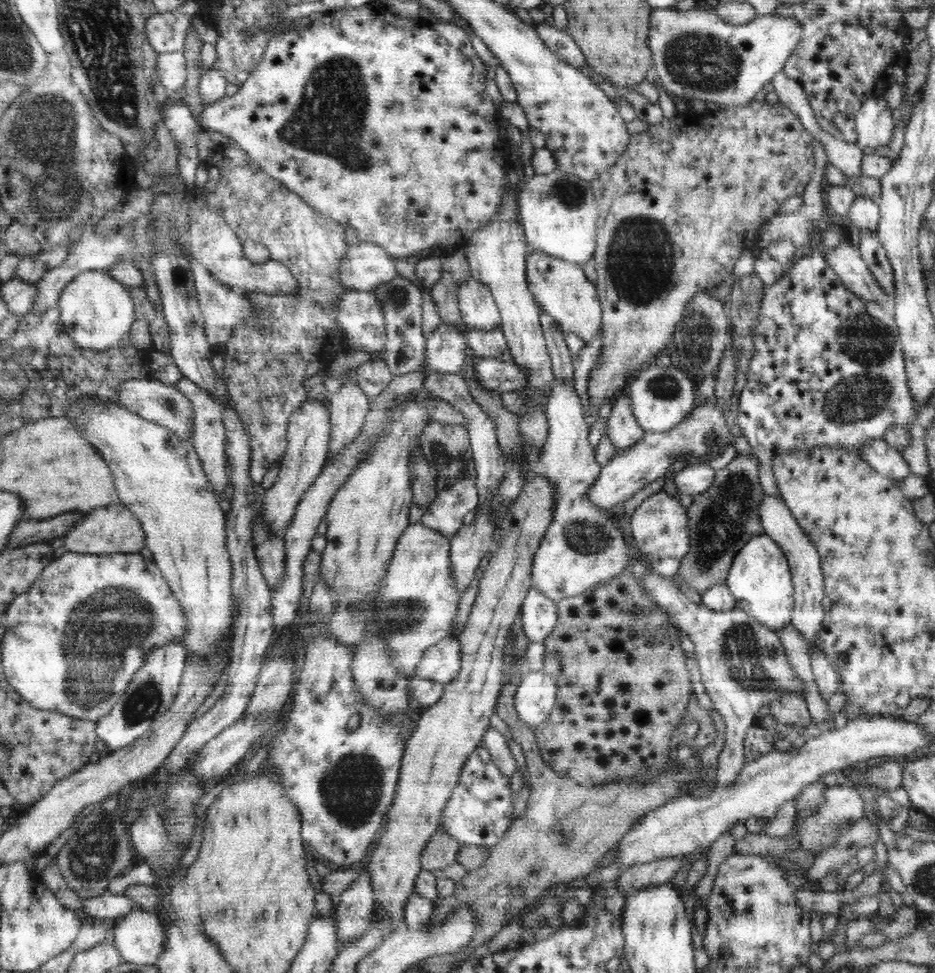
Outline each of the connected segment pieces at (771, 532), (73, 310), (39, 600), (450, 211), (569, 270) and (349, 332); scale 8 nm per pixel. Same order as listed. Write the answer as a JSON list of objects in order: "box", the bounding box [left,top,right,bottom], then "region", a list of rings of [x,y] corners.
[{"box":[758,495,826,654],"region":[[[764,495],[758,507],[758,513],[760,513],[760,523],[762,523],[764,535],[770,536],[770,539],[778,545],[787,559],[794,588],[794,606],[790,623],[798,629],[800,635],[810,641],[811,648],[809,650],[811,650],[812,654],[817,649],[814,640],[817,637],[826,612],[822,609],[825,587],[821,569],[821,557],[818,555],[816,546],[797,524],[782,497]]]},{"box":[58,270,136,352],"region":[[[86,270],[80,272],[76,278],[65,285],[58,300],[58,311],[60,311],[60,322],[63,330],[69,334],[78,348],[88,348],[98,352],[108,348],[114,348],[118,342],[130,333],[130,327],[136,320],[136,308],[129,295],[130,287],[116,282],[105,270]]]},{"box":[2,552,187,722],"region":[[[66,552],[61,558],[50,561],[34,582],[31,588],[11,601],[5,612],[4,623],[6,632],[2,642],[2,666],[5,677],[10,682],[14,692],[17,692],[27,703],[41,710],[53,710],[80,720],[98,722],[106,716],[117,702],[118,696],[128,688],[138,669],[144,666],[144,660],[149,652],[166,643],[183,642],[187,629],[185,614],[180,608],[178,599],[160,569],[154,561],[143,558],[140,553],[114,554],[114,555],[80,555],[80,553]]]},{"box":[199,2,520,258],"region":[[[372,2],[366,7],[342,8],[322,15],[318,20],[311,21],[304,31],[292,30],[272,37],[261,64],[252,72],[250,79],[238,87],[233,96],[224,96],[218,102],[206,105],[199,122],[204,128],[220,132],[235,141],[261,171],[301,196],[319,214],[329,216],[344,227],[354,228],[361,242],[367,240],[379,244],[392,258],[410,258],[434,246],[460,247],[493,219],[506,193],[520,189],[510,185],[507,179],[500,131],[501,115],[484,89],[469,58],[462,54],[460,48],[452,47],[446,38],[434,31],[429,22],[406,19],[391,12],[385,2]]]},{"box":[526,251,603,344],"region":[[[533,251],[527,255],[526,276],[530,292],[534,295],[535,302],[539,304],[542,311],[546,311],[550,317],[554,318],[556,324],[560,324],[565,334],[573,332],[588,344],[594,336],[599,334],[602,324],[603,310],[597,297],[595,284],[588,281],[582,266],[579,263],[571,263],[554,256],[548,256],[542,251]]]},{"box":[335,291,386,354],"region":[[[348,291],[335,304],[344,343],[370,354],[385,349],[386,323],[374,292]]]}]

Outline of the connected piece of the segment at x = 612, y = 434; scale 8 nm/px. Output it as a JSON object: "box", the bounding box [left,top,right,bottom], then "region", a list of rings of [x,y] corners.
{"box":[605,388,645,453],"region":[[[626,388],[613,398],[605,435],[615,445],[618,453],[634,446],[645,435],[645,430],[638,424],[632,413]]]}

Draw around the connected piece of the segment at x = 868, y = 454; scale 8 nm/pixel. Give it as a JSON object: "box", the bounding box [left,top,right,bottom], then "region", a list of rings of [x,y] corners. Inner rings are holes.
{"box":[859,439,911,483],"region":[[[884,439],[867,440],[861,446],[859,456],[870,465],[872,470],[897,483],[911,474],[901,451],[892,448]]]}

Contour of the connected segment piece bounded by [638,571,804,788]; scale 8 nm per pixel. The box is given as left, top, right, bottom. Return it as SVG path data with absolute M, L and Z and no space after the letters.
M653 571L650 575L644 574L638 583L652 601L674 618L694 644L701 682L726 725L726 741L719 754L716 786L732 786L746 764L743 759L745 733L757 723L758 709L778 700L777 695L782 692L793 692L803 699L804 685L787 660L780 637L747 612L738 608L716 611L704 604L696 604L682 594L672 579L664 579Z

